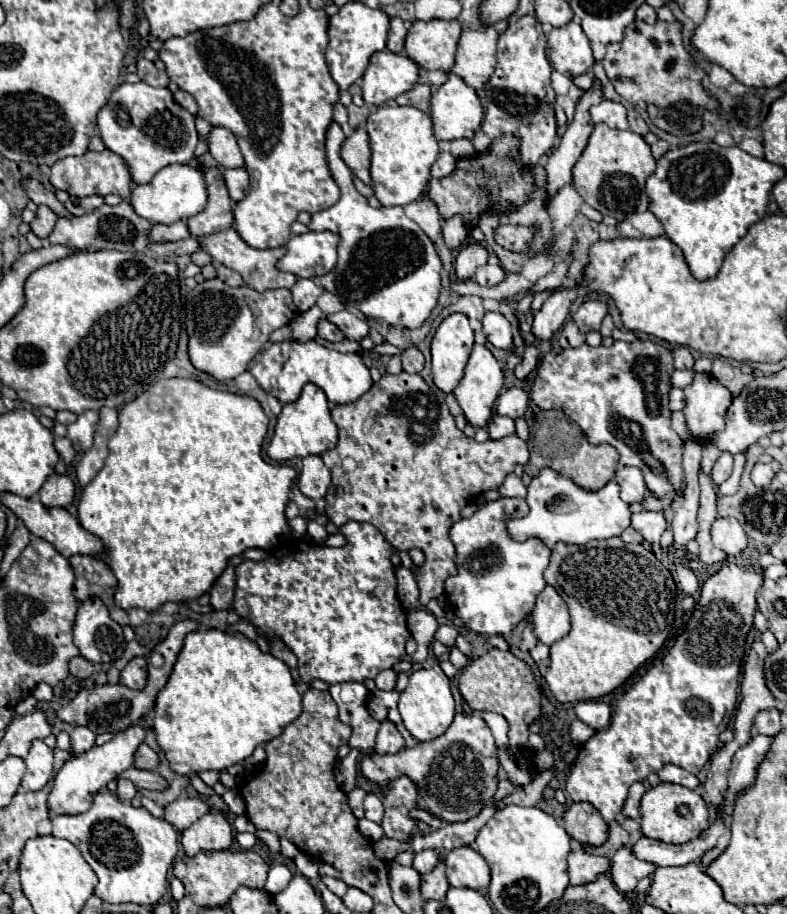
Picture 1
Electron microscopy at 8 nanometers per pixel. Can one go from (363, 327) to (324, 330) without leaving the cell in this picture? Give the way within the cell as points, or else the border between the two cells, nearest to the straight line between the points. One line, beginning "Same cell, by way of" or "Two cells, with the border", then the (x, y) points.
Two cells, with the border (326, 318), (327, 320), (329, 320), (329, 322), (332, 322), (335, 326), (337, 326), (337, 328), (339, 328), (341, 332), (343, 332), (346, 339)

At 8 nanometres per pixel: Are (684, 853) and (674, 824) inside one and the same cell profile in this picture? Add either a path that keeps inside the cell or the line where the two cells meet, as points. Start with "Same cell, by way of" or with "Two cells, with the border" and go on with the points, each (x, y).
Two cells, with the border (640, 834), (647, 836), (647, 838), (668, 842), (669, 844), (686, 844), (699, 838), (711, 826), (712, 819)

